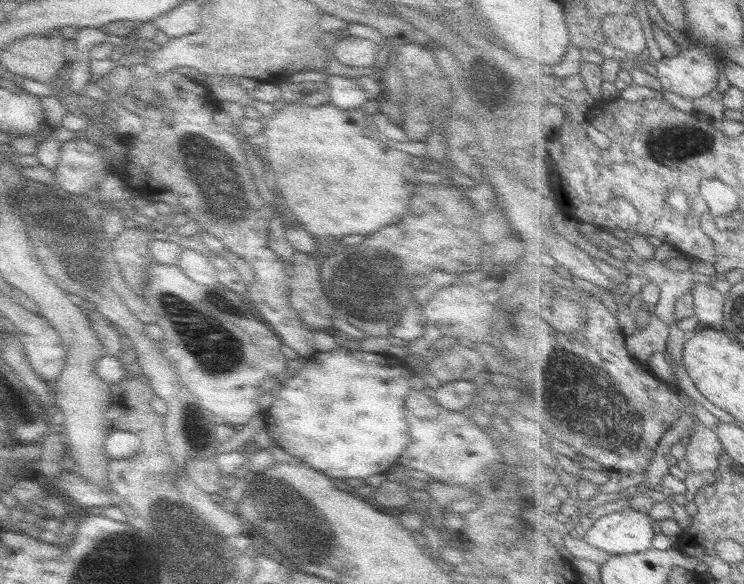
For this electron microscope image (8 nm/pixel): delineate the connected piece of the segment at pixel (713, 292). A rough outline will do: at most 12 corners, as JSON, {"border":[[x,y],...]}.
{"border":[[695,284],[698,320],[723,328],[727,295],[713,285]]}

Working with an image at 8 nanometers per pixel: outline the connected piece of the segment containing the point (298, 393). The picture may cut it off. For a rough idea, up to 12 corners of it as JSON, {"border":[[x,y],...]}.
{"border":[[317,350],[264,411],[274,445],[380,480],[410,444],[412,374]]}

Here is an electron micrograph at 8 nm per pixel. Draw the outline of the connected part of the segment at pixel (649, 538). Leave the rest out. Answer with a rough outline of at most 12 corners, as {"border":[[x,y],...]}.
{"border":[[625,507],[583,538],[610,555],[654,547],[654,519]]}

